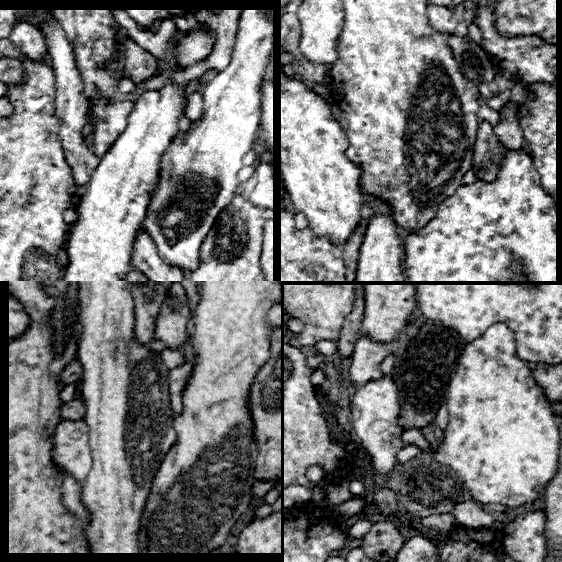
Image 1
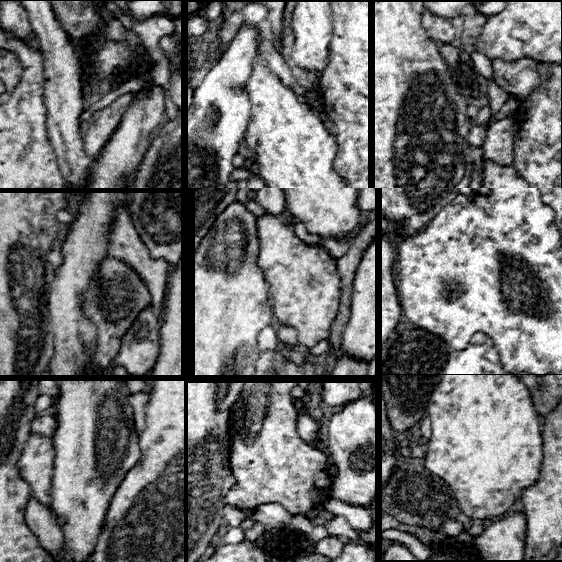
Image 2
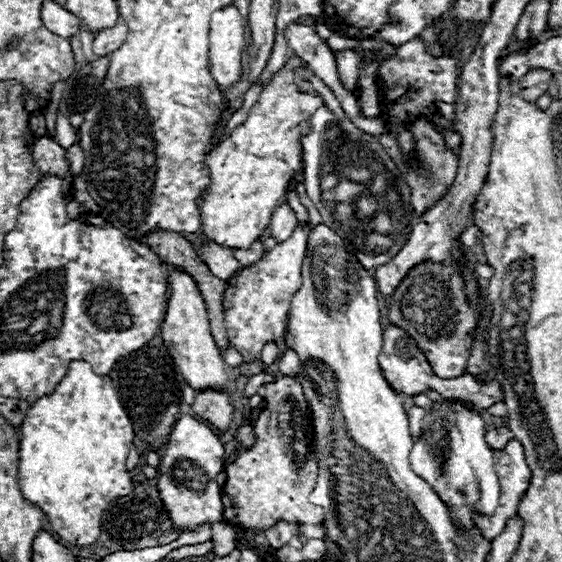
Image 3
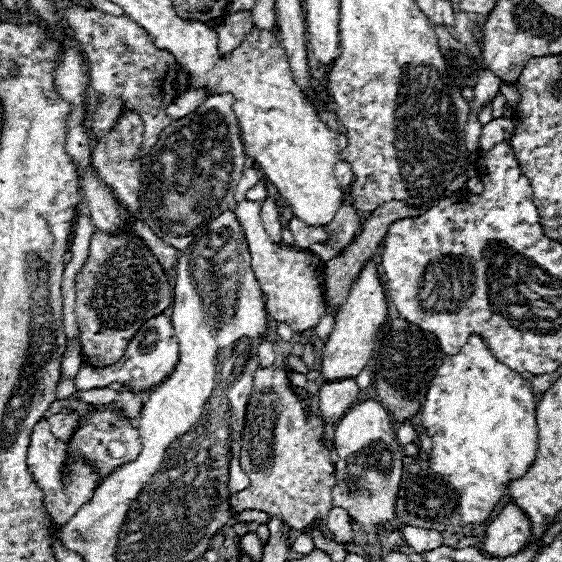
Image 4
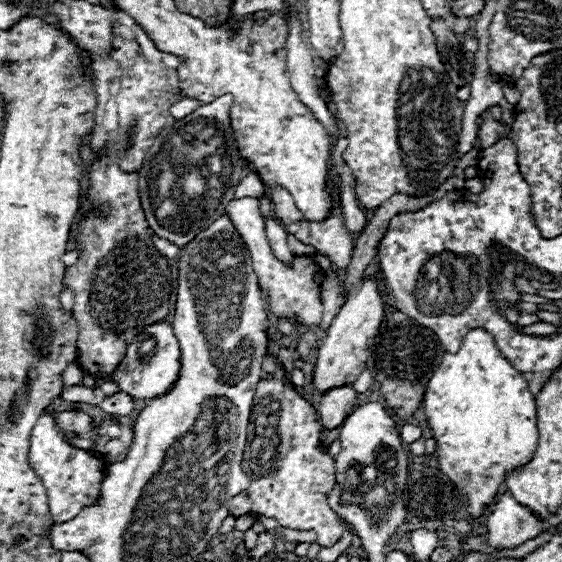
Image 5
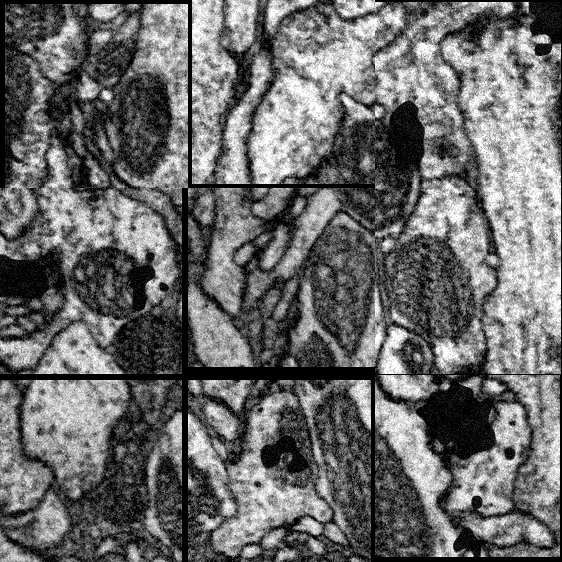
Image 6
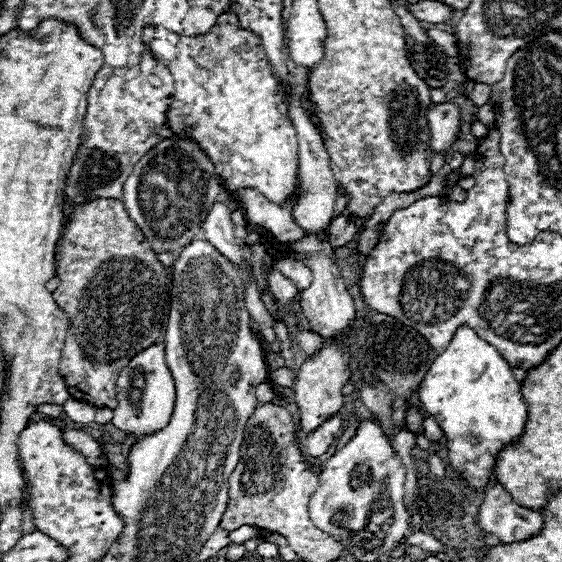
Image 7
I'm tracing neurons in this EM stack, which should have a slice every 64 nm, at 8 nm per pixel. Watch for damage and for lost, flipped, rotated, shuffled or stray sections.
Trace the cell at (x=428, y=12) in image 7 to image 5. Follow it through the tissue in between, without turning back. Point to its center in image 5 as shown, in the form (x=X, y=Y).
(x=470, y=5)

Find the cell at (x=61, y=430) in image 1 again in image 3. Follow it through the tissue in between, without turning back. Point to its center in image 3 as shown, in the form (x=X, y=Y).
(x=513, y=476)

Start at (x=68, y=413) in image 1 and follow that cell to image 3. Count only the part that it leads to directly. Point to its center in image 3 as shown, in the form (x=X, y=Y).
(x=497, y=438)

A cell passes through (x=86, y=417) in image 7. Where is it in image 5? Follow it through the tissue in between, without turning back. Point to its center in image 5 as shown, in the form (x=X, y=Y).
(x=122, y=404)

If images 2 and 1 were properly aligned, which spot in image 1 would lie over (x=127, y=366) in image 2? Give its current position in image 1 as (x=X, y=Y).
(x=163, y=348)

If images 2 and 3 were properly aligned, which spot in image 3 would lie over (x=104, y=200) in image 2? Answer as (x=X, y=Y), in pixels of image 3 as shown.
(x=439, y=210)

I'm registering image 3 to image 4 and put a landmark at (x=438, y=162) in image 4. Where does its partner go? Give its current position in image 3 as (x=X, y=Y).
(x=112, y=183)

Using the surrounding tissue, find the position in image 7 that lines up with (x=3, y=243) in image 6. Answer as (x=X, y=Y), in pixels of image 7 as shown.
(x=538, y=248)

